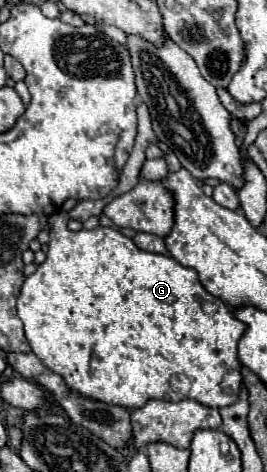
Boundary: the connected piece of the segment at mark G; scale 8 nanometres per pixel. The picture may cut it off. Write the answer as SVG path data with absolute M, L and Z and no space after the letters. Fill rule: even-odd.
M58 210L50 216L50 244L48 244L48 252L46 252L46 260L44 264L38 266L38 270L34 274L30 274L20 290L18 296L18 316L24 322L24 332L26 332L26 340L32 348L32 352L42 360L42 364L46 368L50 368L52 372L60 374L64 378L64 382L78 394L86 396L86 398L94 398L106 404L118 404L124 406L128 410L136 410L142 408L148 400L152 398L160 398L160 400L174 400L178 402L185 398L192 398L204 406L210 408L224 408L230 406L232 402L238 400L238 392L240 392L240 384L242 384L242 374L240 374L240 362L236 356L236 346L240 336L244 334L246 326L234 318L232 308L228 304L224 304L222 300L210 296L204 286L198 280L198 274L192 268L182 266L180 262L176 262L172 256L168 254L152 254L152 252L142 252L136 248L136 244L120 234L114 228L104 228L98 226L94 230L80 230L80 232L70 232L66 225L70 220L69 215L64 210Z

